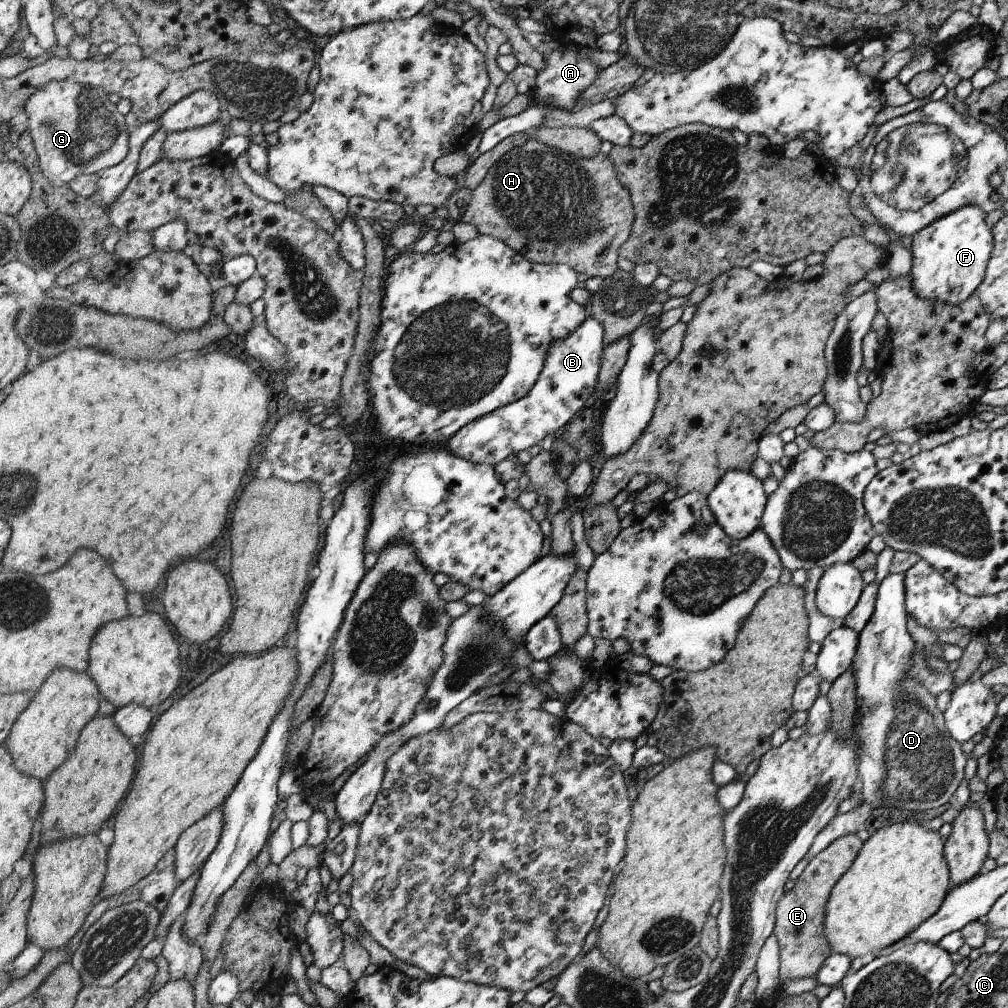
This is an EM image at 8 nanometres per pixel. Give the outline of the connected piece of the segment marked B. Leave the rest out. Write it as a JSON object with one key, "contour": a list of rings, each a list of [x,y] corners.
{"contour":[[[588,314],[587,319],[573,333],[550,345],[544,369],[525,397],[469,422],[447,442],[448,450],[458,458],[494,467],[510,454],[541,444],[546,434],[569,424],[576,414],[594,402],[602,353],[606,348],[603,334],[601,322]]]}

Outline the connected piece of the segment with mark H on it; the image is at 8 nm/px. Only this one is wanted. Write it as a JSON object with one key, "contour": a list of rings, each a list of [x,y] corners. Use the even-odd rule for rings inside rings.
{"contour":[[[536,138],[526,140],[520,148],[500,158],[486,173],[482,182],[472,191],[472,198],[470,200],[471,202],[460,220],[474,224],[480,235],[490,235],[491,237],[501,239],[531,263],[564,263],[569,267],[573,267],[575,271],[582,272],[582,274],[586,274],[589,277],[601,276],[602,278],[606,278],[616,273],[616,260],[618,260],[618,253],[620,252],[618,248],[621,248],[629,240],[630,236],[632,236],[633,222],[636,220],[636,211],[633,209],[632,196],[629,193],[629,189],[618,178],[613,159],[601,152],[594,155],[591,159],[569,156],[560,149],[540,143]]]}

